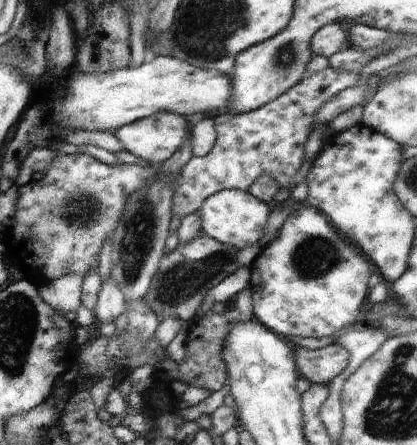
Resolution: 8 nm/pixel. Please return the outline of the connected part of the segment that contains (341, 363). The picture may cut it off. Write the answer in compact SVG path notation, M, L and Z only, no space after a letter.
M338 343L311 350L295 347L295 365L299 377L312 384L327 384L349 364L349 351Z

